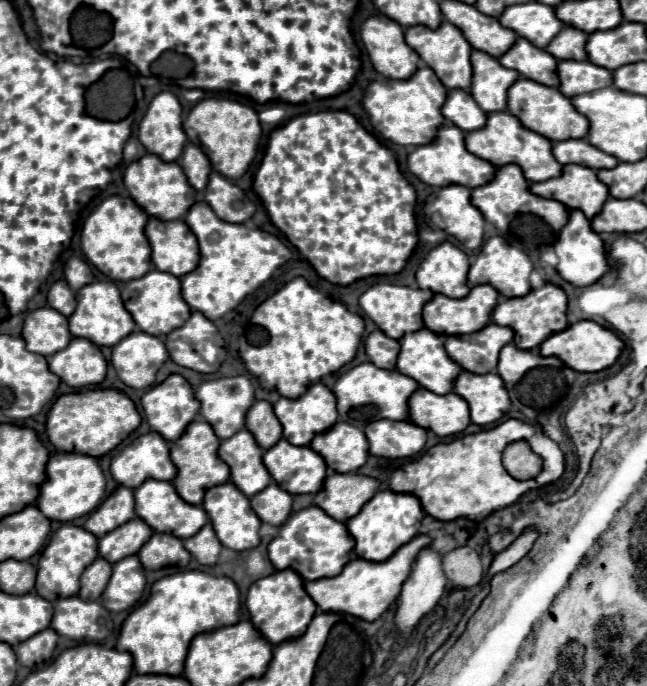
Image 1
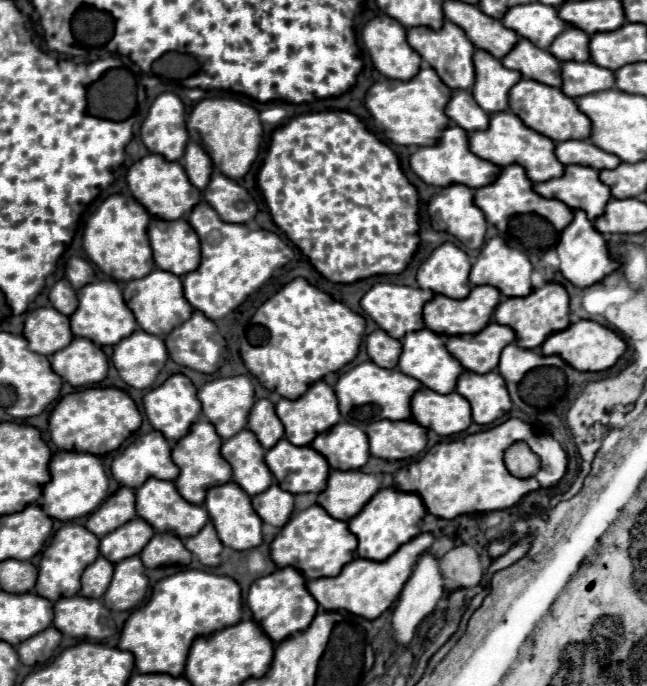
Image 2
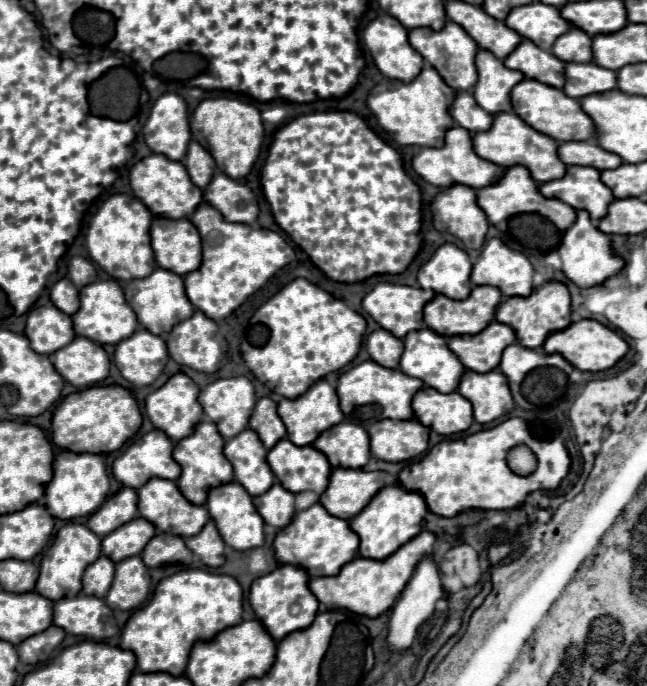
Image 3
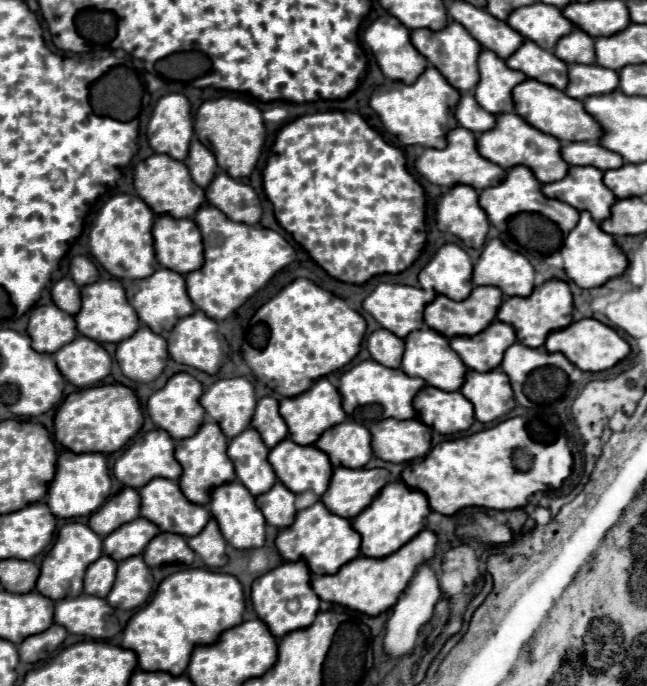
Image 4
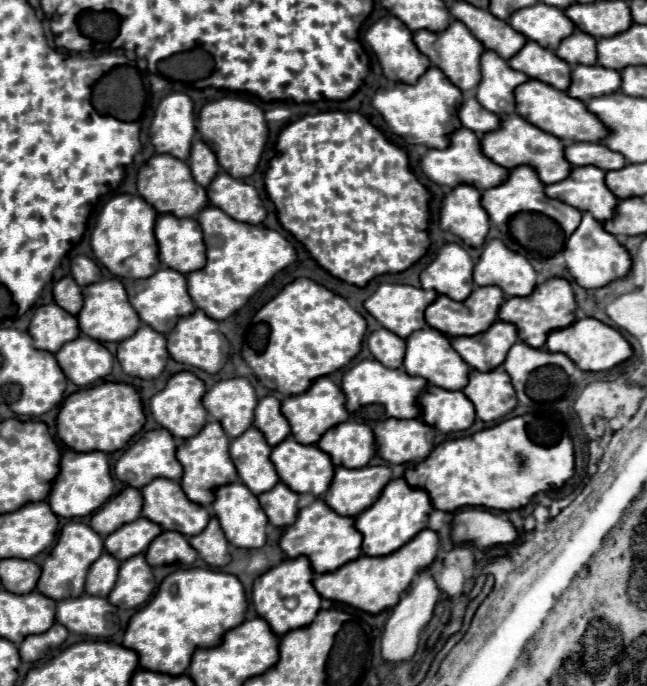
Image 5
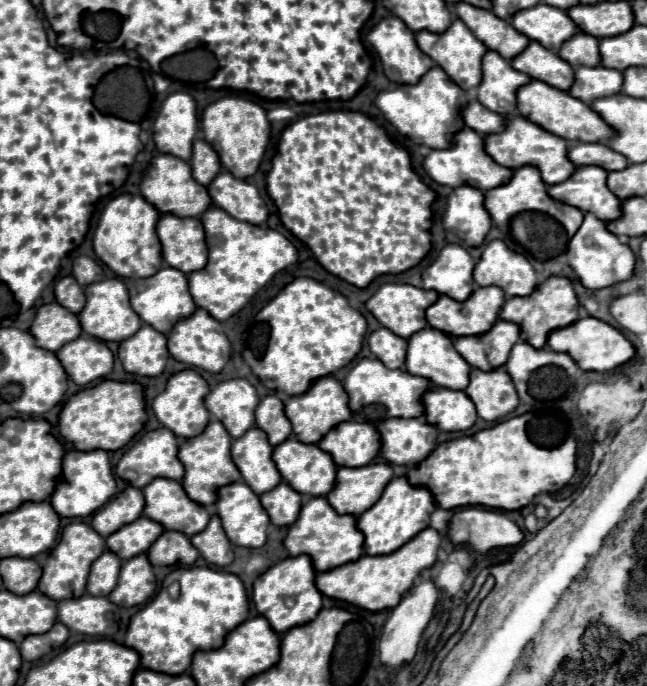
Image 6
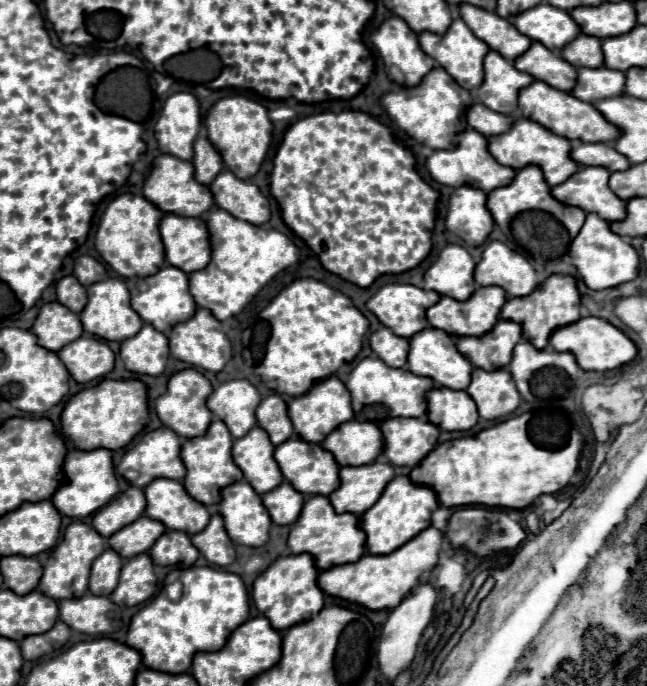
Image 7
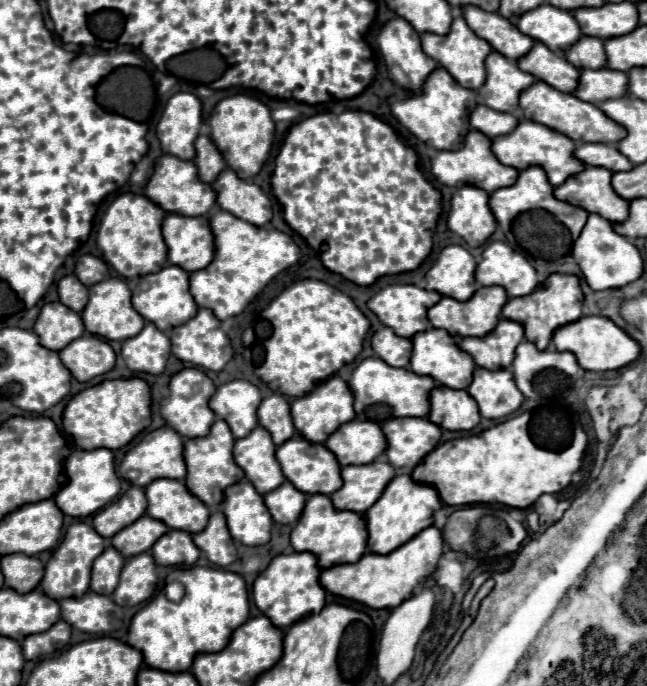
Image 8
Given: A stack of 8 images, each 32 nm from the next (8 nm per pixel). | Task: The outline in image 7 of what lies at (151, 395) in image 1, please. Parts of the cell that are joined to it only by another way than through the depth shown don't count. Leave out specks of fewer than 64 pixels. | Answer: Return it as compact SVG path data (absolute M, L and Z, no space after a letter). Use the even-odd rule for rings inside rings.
M186 368L170 378L168 392L156 400L156 412L158 412L160 420L168 428L172 428L178 436L182 436L182 438L204 436L204 432L208 430L208 424L212 422L212 412L206 406L206 398L210 394L212 394L210 380L204 374L200 374L198 370Z

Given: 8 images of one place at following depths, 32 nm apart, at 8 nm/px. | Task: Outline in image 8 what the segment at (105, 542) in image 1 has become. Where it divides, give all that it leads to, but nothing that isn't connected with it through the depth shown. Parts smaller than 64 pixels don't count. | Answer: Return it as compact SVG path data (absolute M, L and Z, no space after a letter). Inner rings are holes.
M142 516L138 518L134 524L126 526L124 530L120 530L114 538L112 538L112 546L116 550L122 552L122 556L132 558L140 552L148 552L152 548L152 544L164 534L168 532L168 526L160 520L152 520L150 516Z

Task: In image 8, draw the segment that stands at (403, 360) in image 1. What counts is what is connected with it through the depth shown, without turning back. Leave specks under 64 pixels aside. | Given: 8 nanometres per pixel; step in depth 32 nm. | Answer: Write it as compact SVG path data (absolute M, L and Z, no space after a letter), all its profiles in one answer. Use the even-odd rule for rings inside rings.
M430 328L426 332L418 332L412 338L414 344L414 352L412 352L412 360L410 360L410 370L416 374L424 374L424 376L432 376L440 386L448 386L448 388L468 388L468 384L472 382L472 372L476 368L472 356L468 352L464 352L458 344L456 338L450 336L444 330L438 328Z

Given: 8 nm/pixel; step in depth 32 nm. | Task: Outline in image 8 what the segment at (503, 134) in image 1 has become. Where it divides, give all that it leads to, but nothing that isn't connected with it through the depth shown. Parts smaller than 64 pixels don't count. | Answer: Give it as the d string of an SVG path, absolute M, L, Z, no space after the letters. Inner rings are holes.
M522 120L514 132L492 140L492 152L496 154L496 158L502 164L512 166L516 170L540 166L546 170L552 186L560 186L560 184L564 184L564 180L568 180L570 176L576 176L576 172L584 170L584 164L580 164L580 160L576 160L576 156L572 156L574 150L576 150L576 142L572 138L568 138L544 124L530 122L530 120Z

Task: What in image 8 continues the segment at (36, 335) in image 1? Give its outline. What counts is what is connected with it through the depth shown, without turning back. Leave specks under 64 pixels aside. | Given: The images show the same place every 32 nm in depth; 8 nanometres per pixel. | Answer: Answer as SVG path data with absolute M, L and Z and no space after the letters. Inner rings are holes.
M50 302L40 310L34 332L40 336L40 344L46 348L62 350L84 334L84 322L78 312L72 312L62 302Z

